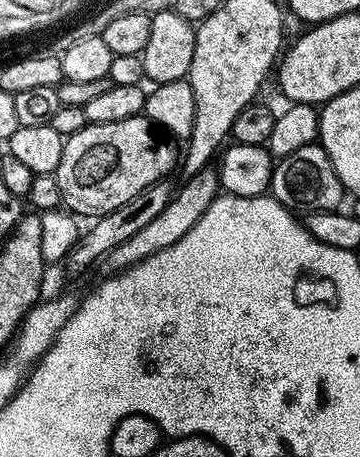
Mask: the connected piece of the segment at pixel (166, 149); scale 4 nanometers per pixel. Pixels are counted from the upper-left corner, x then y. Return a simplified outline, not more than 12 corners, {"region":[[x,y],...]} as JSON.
{"region":[[145,115],[65,137],[53,176],[79,218],[165,181],[175,141]]}

